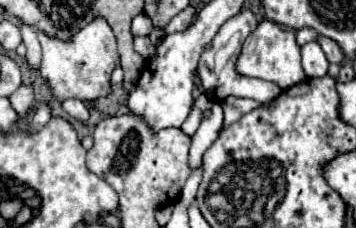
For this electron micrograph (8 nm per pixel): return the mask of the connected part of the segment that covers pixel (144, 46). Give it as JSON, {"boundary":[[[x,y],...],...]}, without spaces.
{"boundary":[[[136,36],[136,38],[134,38],[134,50],[136,50],[138,54],[142,54],[144,58],[150,60],[150,58],[154,56],[154,50],[156,50],[156,48],[154,48],[154,44],[150,42],[148,36]]]}

